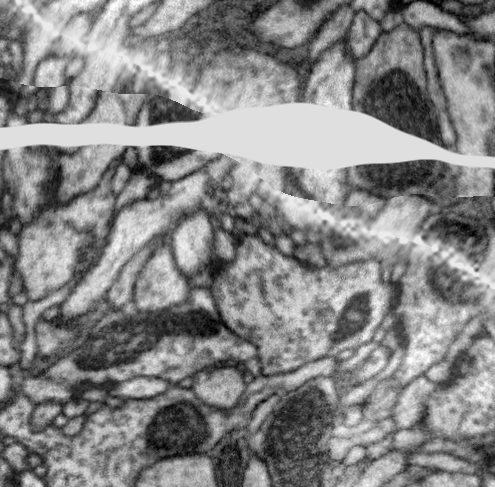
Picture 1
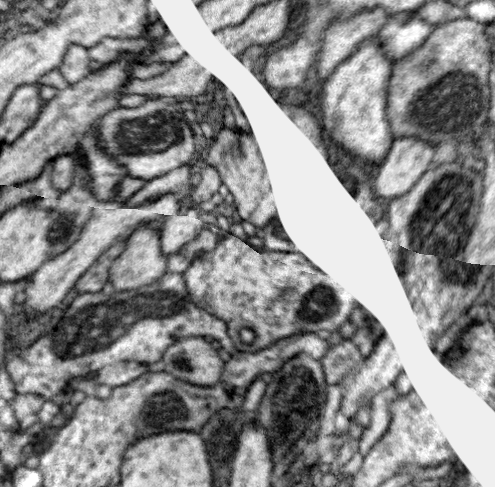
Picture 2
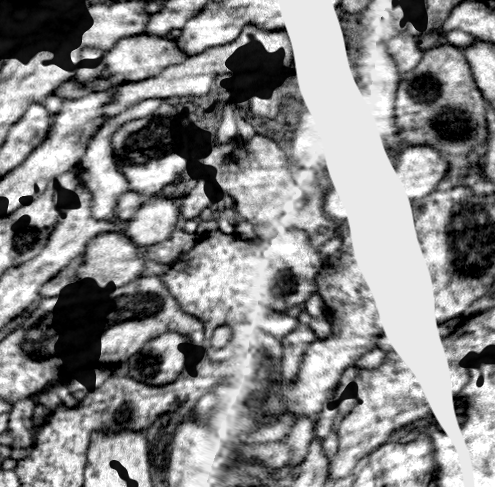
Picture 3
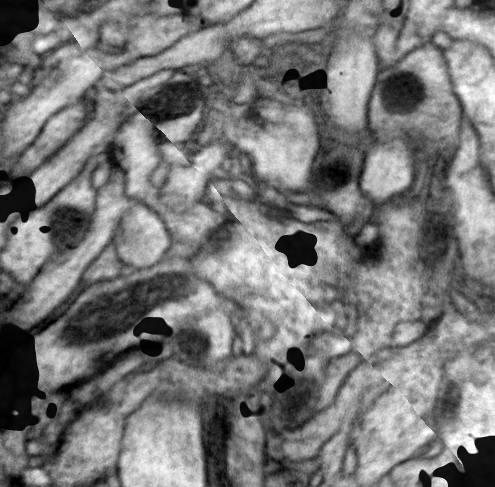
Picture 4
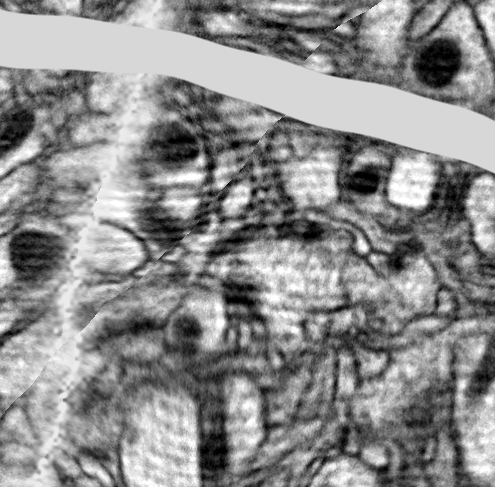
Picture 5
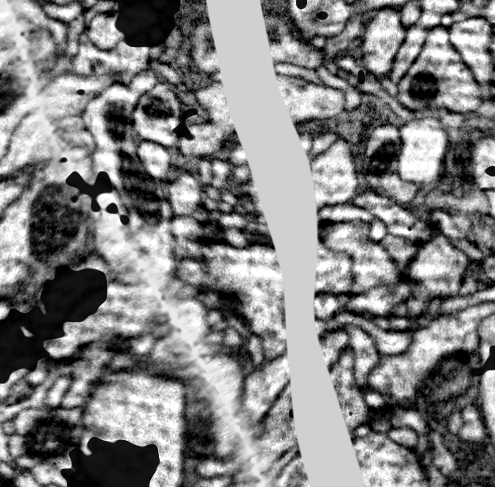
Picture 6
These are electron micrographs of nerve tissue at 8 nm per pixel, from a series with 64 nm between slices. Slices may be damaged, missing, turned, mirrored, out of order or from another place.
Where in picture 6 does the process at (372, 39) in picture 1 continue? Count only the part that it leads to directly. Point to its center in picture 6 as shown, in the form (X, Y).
(410, 13)

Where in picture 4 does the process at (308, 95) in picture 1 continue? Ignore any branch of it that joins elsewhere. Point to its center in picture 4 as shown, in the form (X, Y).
(350, 75)

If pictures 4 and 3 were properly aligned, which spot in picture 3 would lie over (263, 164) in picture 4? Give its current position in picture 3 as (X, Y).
(243, 205)

